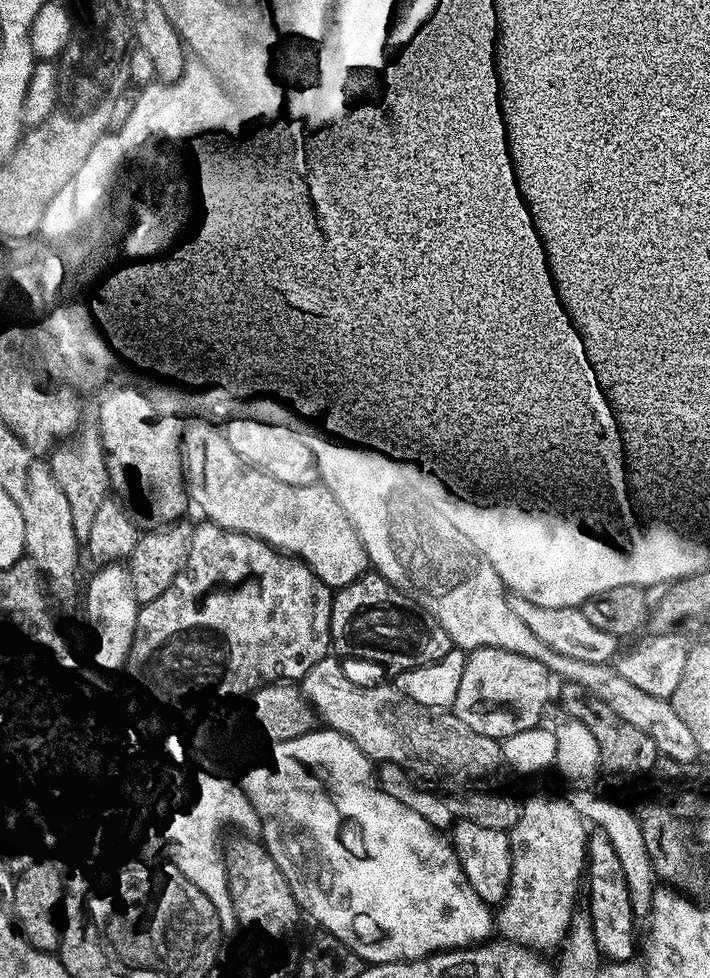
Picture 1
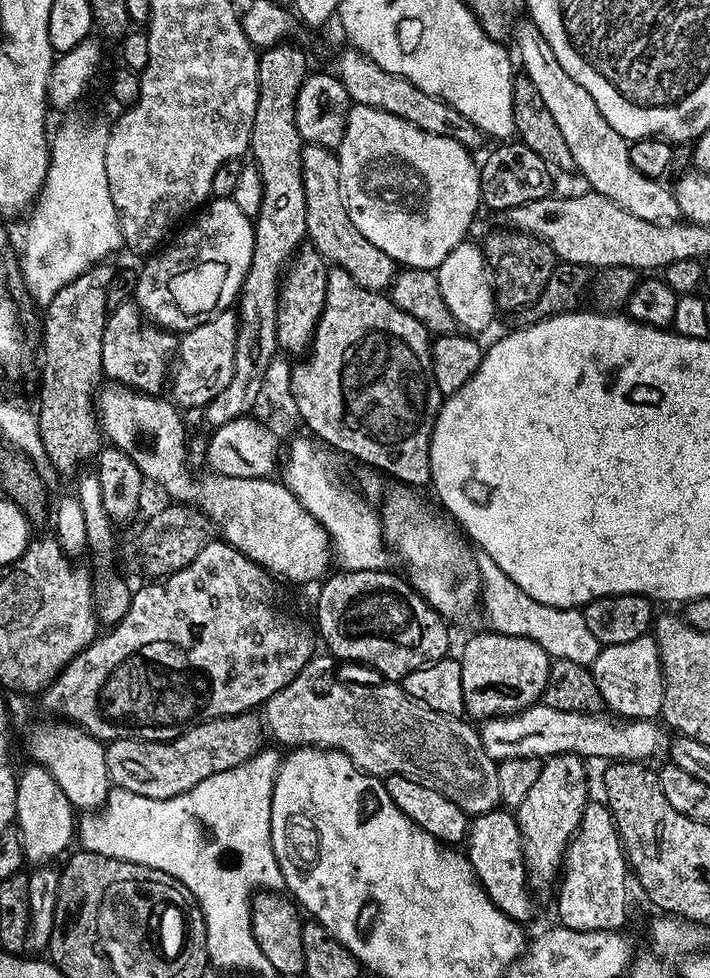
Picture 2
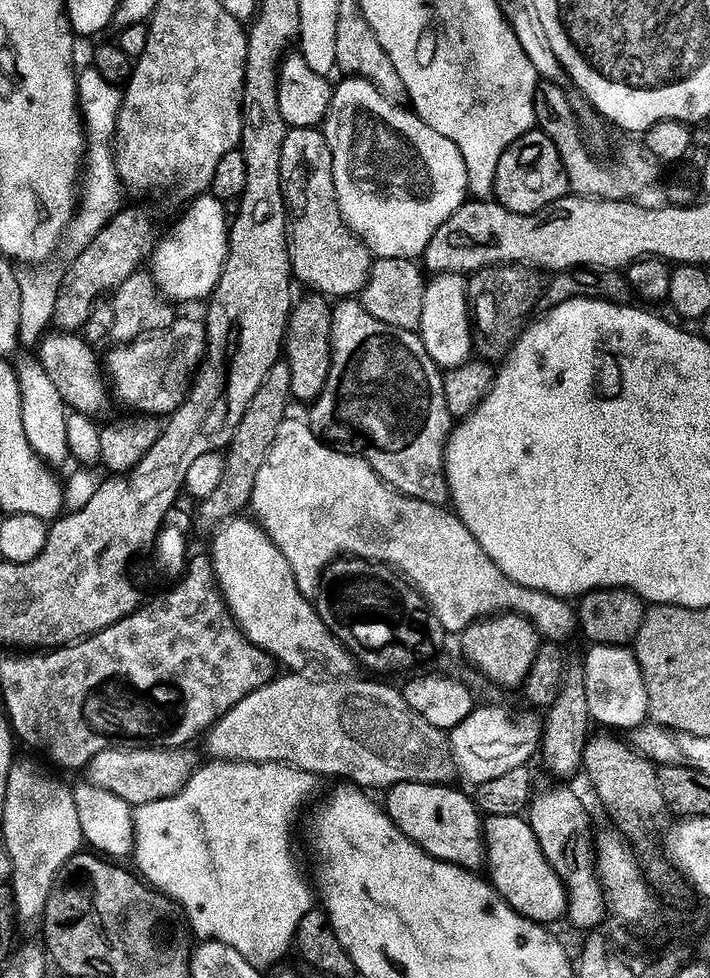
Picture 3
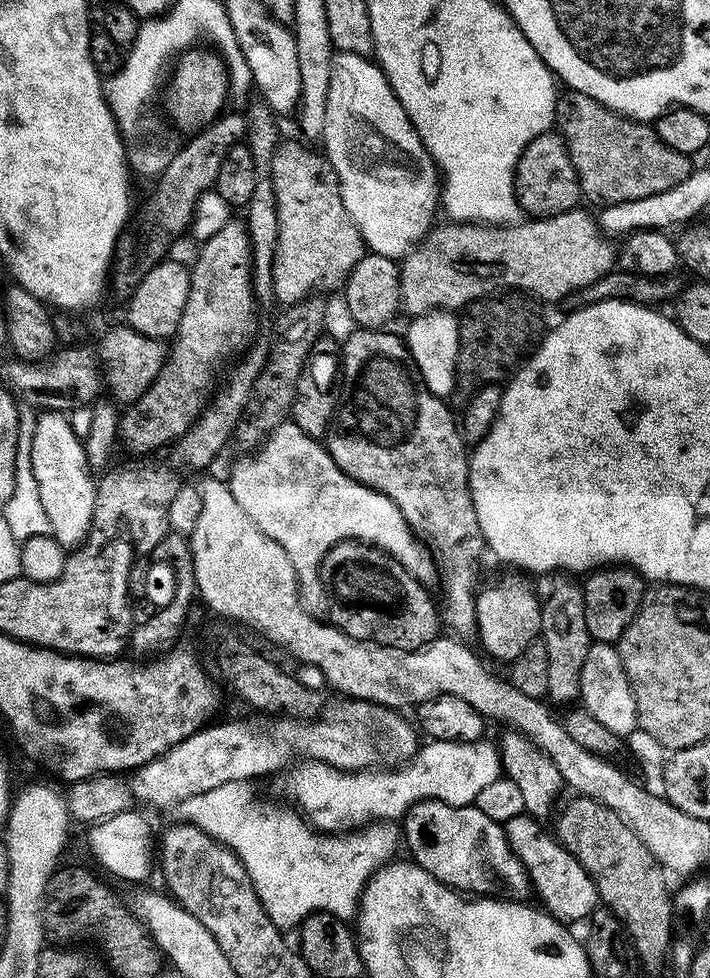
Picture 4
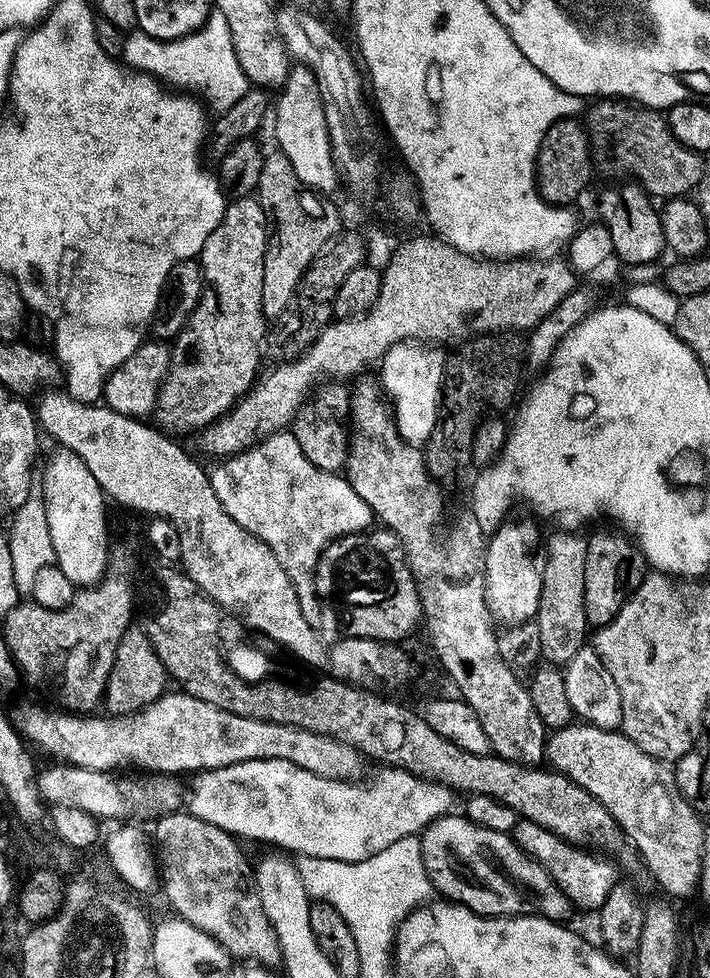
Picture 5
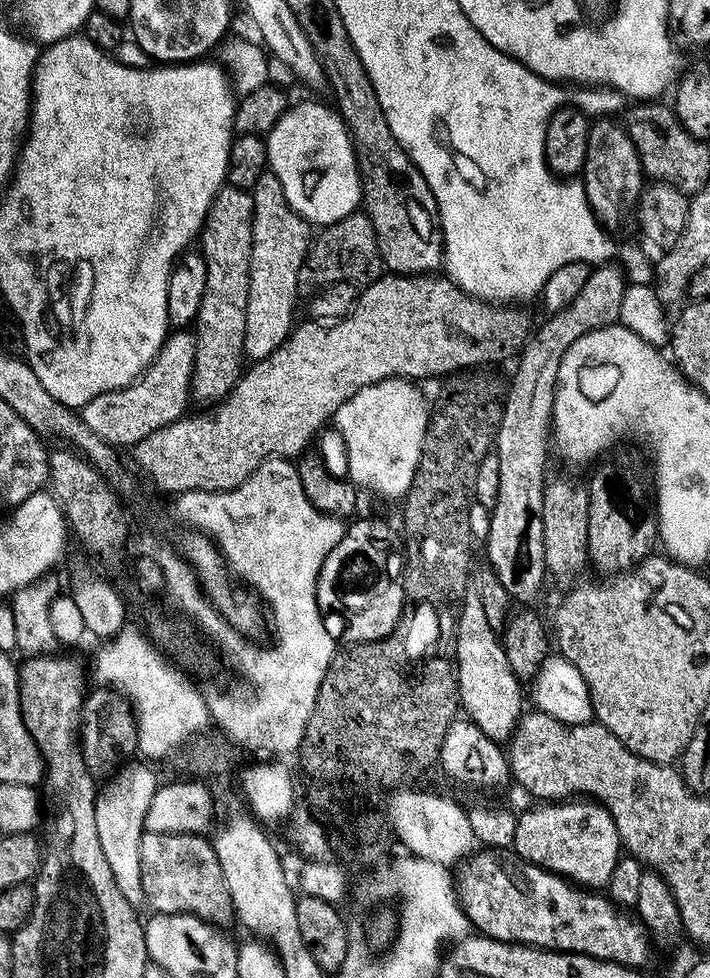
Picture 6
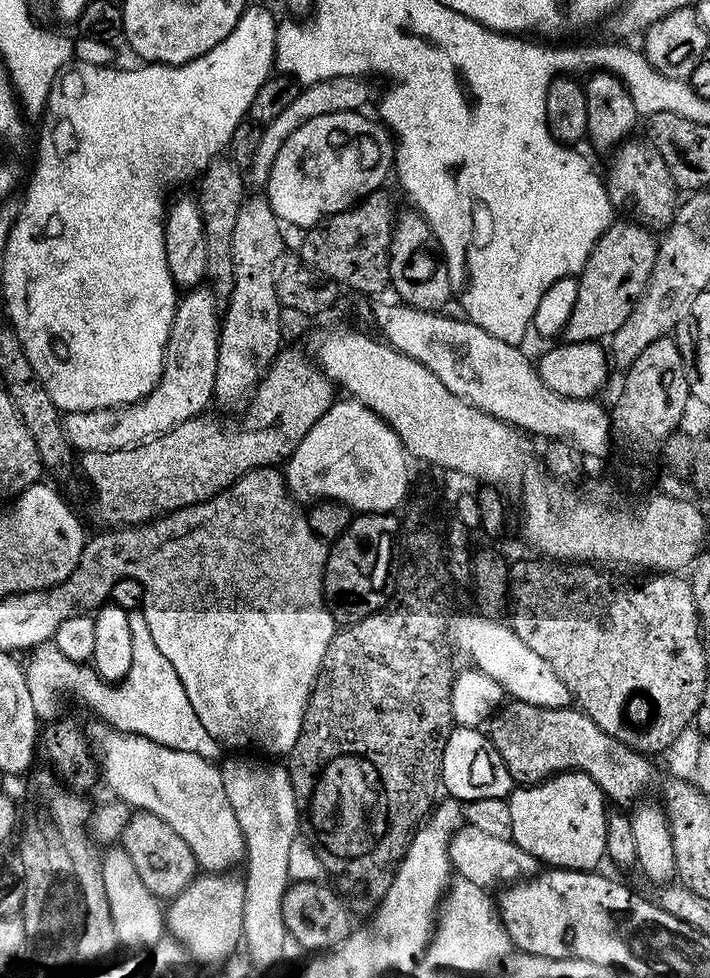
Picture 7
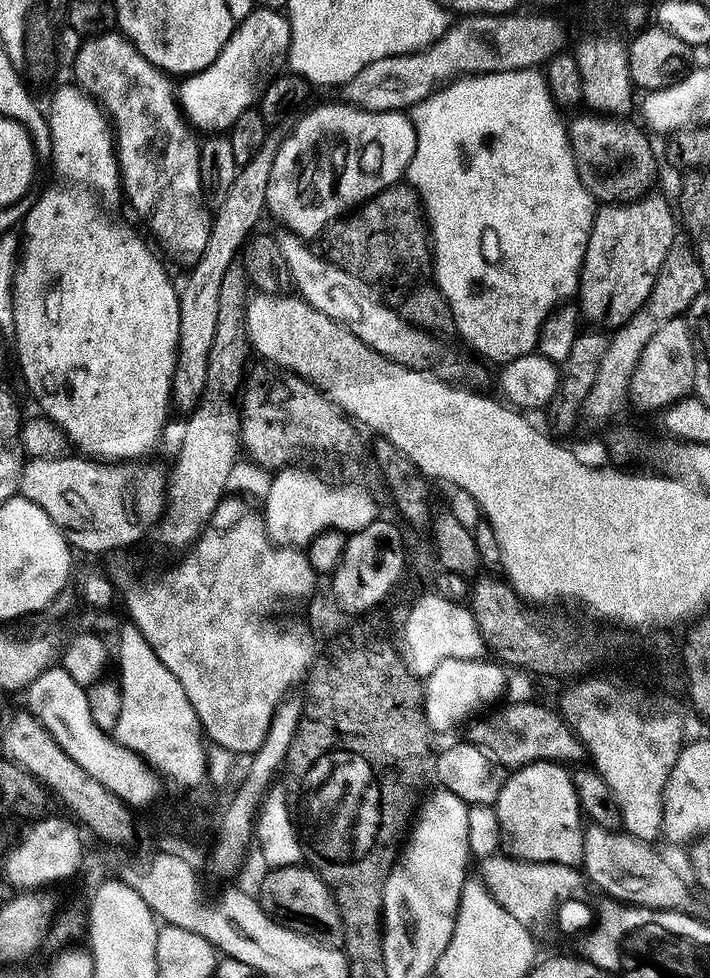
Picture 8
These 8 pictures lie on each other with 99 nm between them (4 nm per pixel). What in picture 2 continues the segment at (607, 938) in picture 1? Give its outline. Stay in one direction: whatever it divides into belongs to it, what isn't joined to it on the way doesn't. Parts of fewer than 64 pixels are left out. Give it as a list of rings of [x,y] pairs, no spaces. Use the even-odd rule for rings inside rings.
[[[604,802],[586,803],[580,826],[568,842],[562,879],[555,893],[559,923],[570,930],[583,932],[615,932],[623,929],[623,924],[628,920],[628,878],[630,882],[630,869],[611,810]]]

